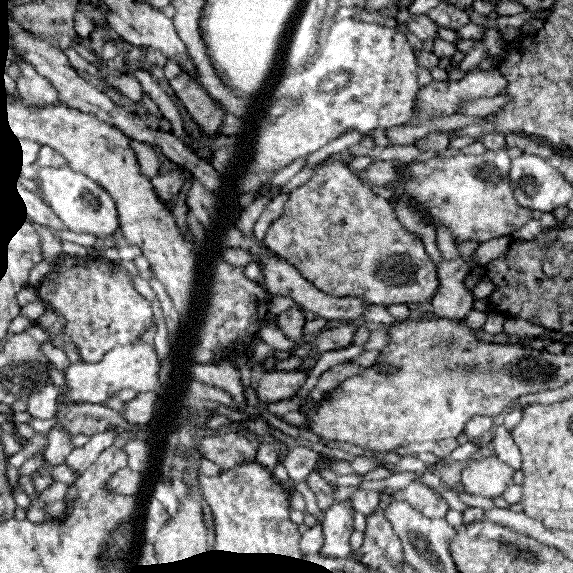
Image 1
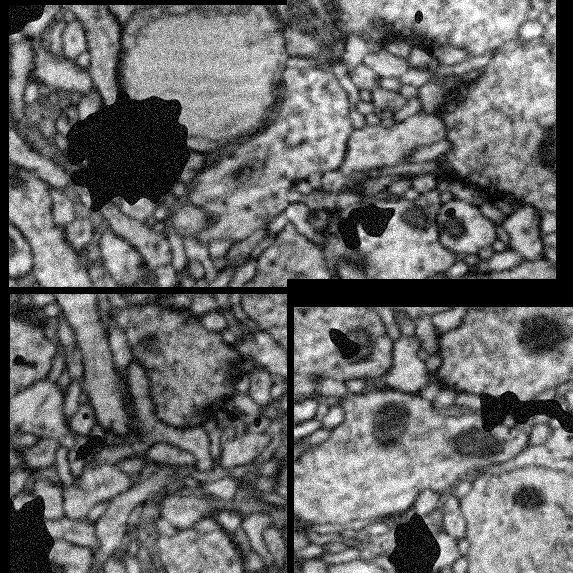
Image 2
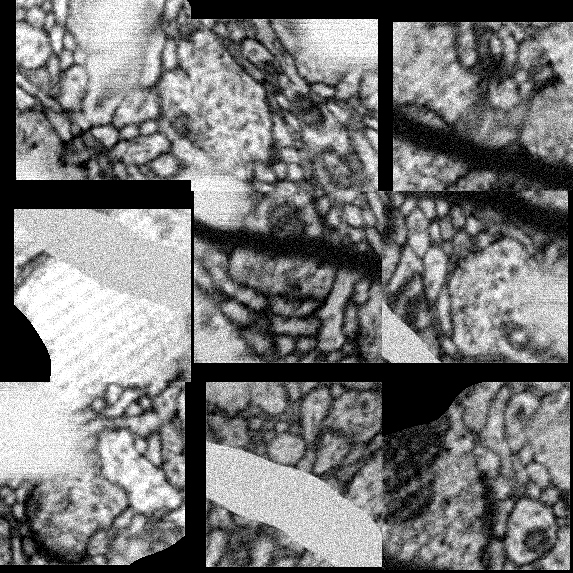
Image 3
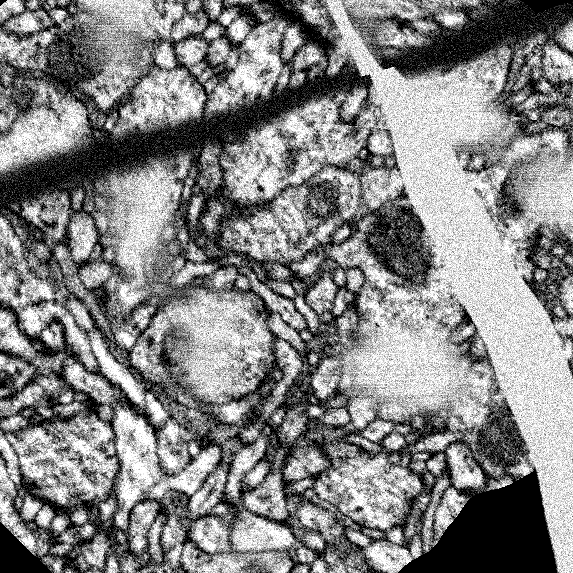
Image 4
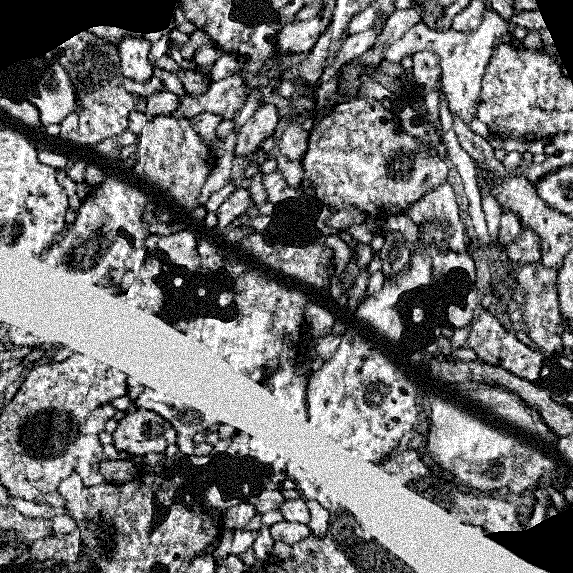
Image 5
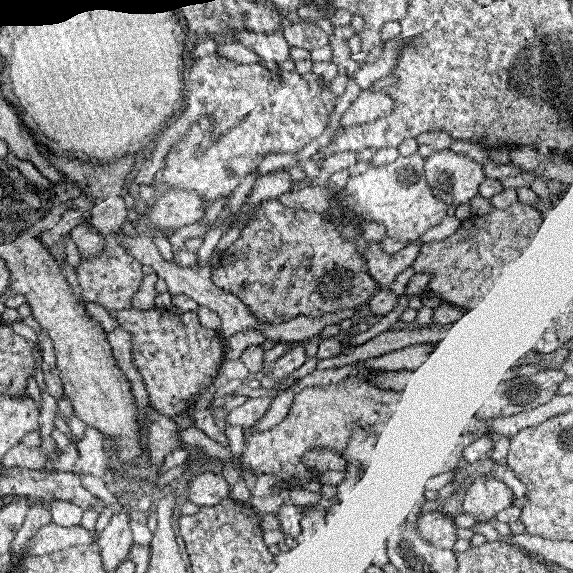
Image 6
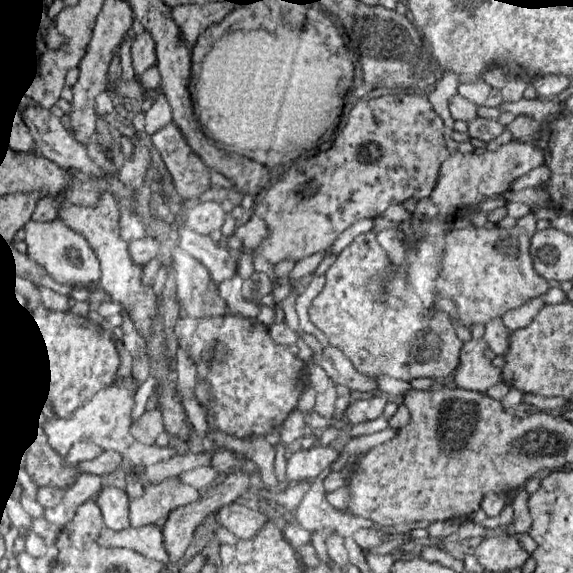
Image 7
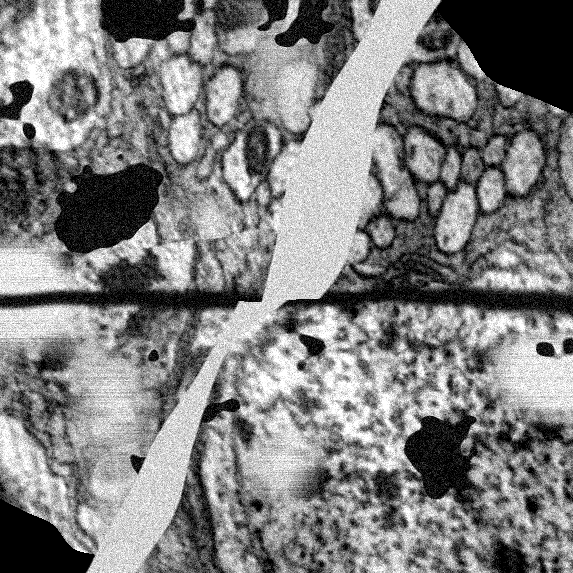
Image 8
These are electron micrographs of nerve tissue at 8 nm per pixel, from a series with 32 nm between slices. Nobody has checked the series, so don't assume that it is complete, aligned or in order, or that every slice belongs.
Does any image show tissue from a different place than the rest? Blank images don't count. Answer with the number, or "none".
8

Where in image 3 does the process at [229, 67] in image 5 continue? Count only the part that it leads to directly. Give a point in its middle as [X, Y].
[500, 136]

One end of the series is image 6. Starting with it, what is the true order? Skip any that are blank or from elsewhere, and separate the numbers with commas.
6, 3, 1, 2, 7, 5, 4

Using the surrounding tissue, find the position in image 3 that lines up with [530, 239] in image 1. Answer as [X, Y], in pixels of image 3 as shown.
[200, 152]

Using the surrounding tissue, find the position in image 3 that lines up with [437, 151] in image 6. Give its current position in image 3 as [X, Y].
[508, 555]

